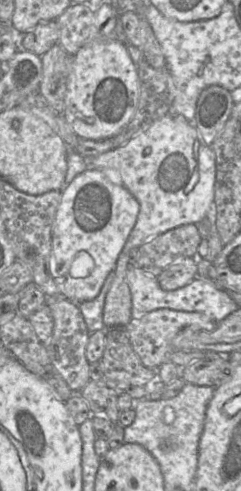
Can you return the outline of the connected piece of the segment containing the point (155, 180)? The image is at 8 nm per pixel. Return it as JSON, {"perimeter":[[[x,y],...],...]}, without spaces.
{"perimeter":[[[168,113],[126,144],[86,160],[89,169],[99,169],[111,182],[121,184],[140,205],[136,223],[117,259],[103,310],[106,329],[125,328],[132,318],[131,292],[126,279],[128,253],[132,248],[139,248],[169,230],[197,224],[206,218],[210,221],[209,252],[203,259],[213,263],[222,251],[224,246],[215,227],[215,154],[193,124],[182,115]]]}

